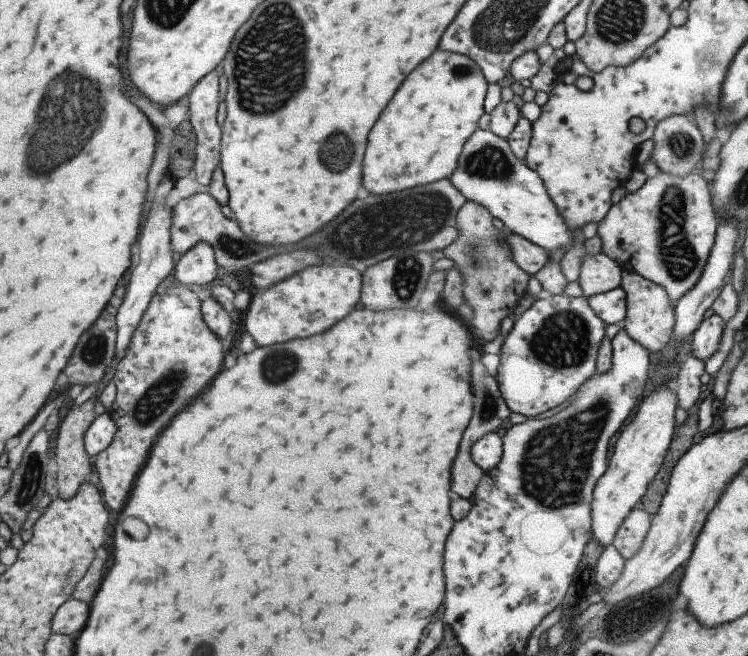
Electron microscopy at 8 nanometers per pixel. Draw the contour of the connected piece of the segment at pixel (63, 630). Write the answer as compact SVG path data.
M71 598L65 604L62 604L62 607L54 616L53 632L75 637L79 632L85 630L89 614L91 614L89 603Z

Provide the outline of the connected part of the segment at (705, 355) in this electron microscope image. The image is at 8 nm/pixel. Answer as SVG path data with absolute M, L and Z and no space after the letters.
M715 314L702 320L692 332L689 354L705 362L718 351L724 320Z

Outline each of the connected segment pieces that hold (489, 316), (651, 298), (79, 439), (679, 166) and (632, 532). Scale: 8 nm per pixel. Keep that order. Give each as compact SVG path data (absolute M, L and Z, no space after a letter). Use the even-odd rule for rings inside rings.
M468 200L458 214L459 238L444 250L445 257L451 259L455 268L463 273L466 282L465 302L474 314L471 319L472 327L475 336L486 342L491 342L499 336L503 320L513 314L519 300L527 295L531 280L531 275L515 262L502 232L493 224L493 217L486 206Z
M622 268L620 275L620 287L624 292L626 306L623 329L631 337L631 340L642 344L649 353L656 352L660 355L667 340L672 338L674 305L662 286L649 282L627 268Z
M90 398L82 405L73 404L70 411L65 415L60 427L58 428L58 436L56 440L55 459L57 460L58 483L60 486L60 497L64 499L72 499L77 495L79 486L87 480L87 476L93 472L93 464L86 451L86 432L98 417L95 412L95 404L99 398Z
M671 115L660 120L652 132L652 161L661 172L682 177L698 171L702 152L704 151L704 142L701 133L693 122L692 117L685 115Z
M641 508L631 509L621 521L612 545L625 561L639 550L649 527L649 515Z

